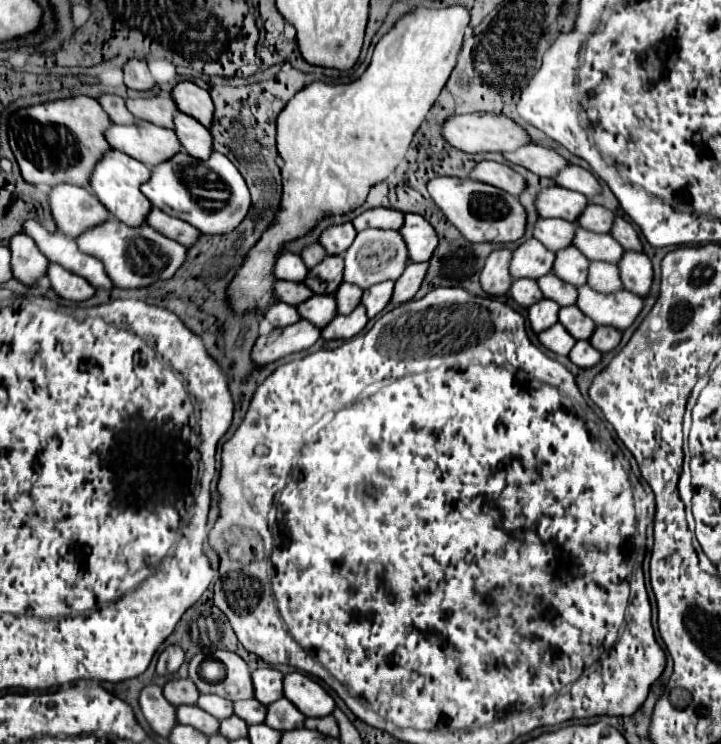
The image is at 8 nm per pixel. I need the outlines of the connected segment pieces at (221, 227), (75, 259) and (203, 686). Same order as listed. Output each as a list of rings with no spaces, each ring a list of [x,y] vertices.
[[[184,151],[174,155],[170,161],[164,161],[152,169],[152,177],[142,185],[142,193],[154,207],[190,223],[206,235],[232,233],[250,209],[250,191],[244,177],[230,159],[216,151],[208,161],[194,159]]]
[[[32,219],[24,223],[24,233],[36,241],[38,249],[46,255],[50,263],[58,263],[70,273],[84,277],[96,289],[112,289],[112,281],[106,275],[104,265],[96,257],[82,253],[74,239],[62,233],[48,233],[38,221]]]
[[[224,651],[224,669],[226,669],[226,677],[220,683],[208,683],[202,677],[200,671],[200,659],[198,655],[190,661],[190,679],[194,681],[194,685],[198,687],[200,693],[212,693],[212,695],[220,695],[224,699],[254,699],[254,685],[252,685],[252,677],[250,677],[250,669],[248,665],[234,653]]]

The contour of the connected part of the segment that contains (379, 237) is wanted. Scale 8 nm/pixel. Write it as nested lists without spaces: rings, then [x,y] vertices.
[[[366,229],[356,235],[354,243],[344,253],[344,263],[346,263],[344,281],[354,283],[360,289],[368,289],[368,287],[382,283],[382,281],[388,281],[388,279],[396,281],[404,273],[404,269],[408,267],[410,257],[408,257],[408,249],[406,249],[406,243],[402,239],[400,231]]]

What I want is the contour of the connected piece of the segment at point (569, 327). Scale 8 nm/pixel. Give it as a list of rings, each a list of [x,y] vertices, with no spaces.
[[[562,307],[560,323],[576,341],[588,341],[596,329],[594,321],[588,319],[586,315],[582,315],[582,311],[578,311],[578,307]]]

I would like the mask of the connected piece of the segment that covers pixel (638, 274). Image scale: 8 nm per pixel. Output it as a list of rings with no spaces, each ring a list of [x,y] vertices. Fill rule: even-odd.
[[[626,251],[622,257],[622,263],[618,263],[618,269],[620,269],[622,283],[630,293],[642,299],[650,295],[654,271],[652,271],[650,259],[644,253]]]

